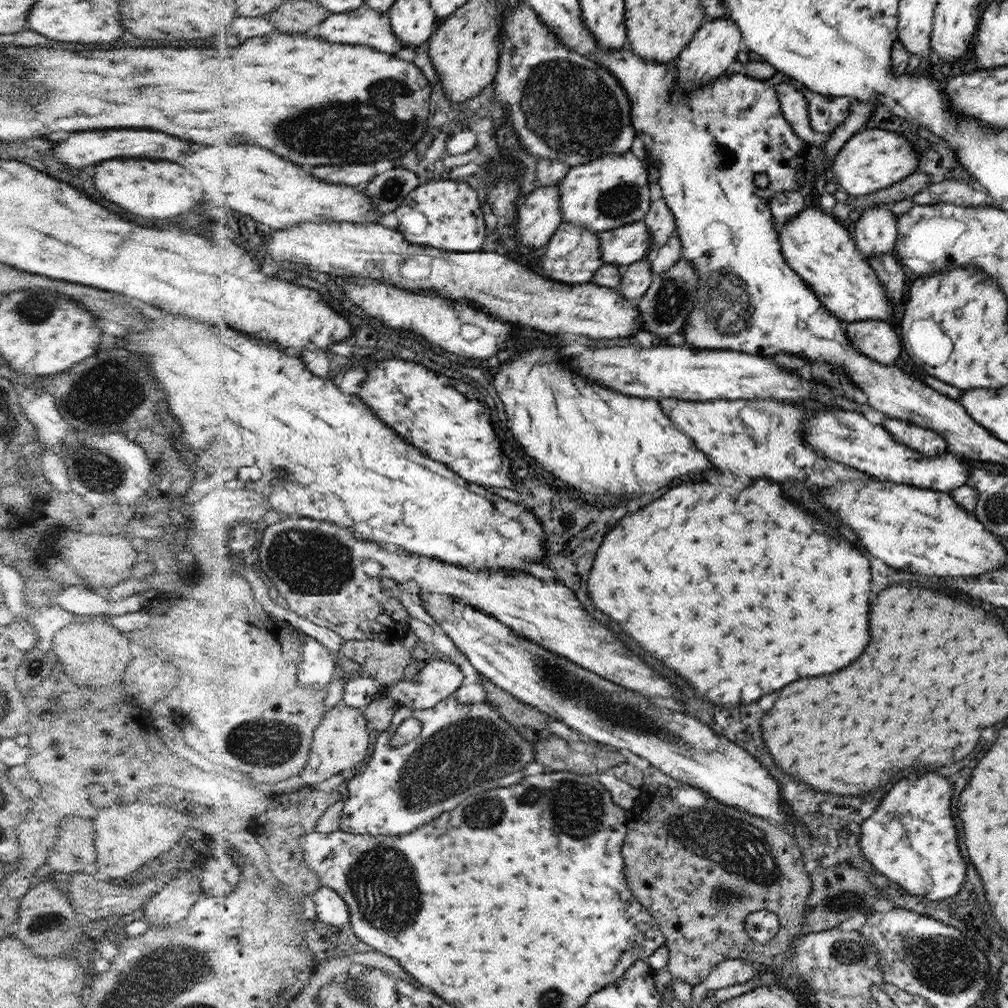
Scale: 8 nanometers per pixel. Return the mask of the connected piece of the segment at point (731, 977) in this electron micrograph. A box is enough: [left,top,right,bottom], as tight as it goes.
[692,959,752,1004]

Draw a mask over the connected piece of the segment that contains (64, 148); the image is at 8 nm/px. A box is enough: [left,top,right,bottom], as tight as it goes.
[52,130,188,170]

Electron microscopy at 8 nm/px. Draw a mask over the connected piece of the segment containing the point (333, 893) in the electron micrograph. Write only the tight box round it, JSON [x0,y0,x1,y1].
[313,886,351,927]

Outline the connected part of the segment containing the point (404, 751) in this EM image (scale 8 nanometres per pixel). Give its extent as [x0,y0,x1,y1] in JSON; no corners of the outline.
[340,693,536,836]

